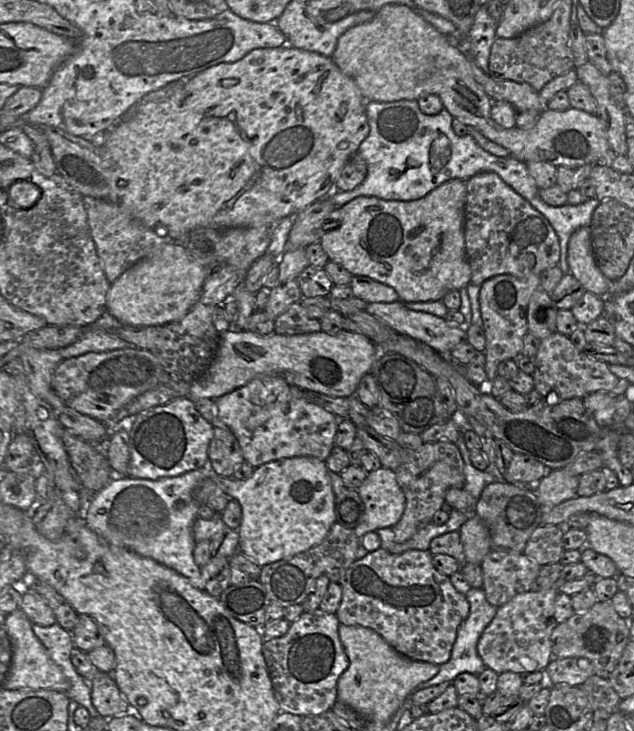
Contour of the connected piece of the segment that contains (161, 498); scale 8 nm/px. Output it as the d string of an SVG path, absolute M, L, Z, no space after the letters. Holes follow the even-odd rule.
M208 464L179 476L164 477L158 480L113 476L107 485L94 495L87 509L83 510L83 520L106 543L151 558L187 578L193 587L205 590L200 567L193 559L196 543L193 538L193 524L199 517L198 510L201 506L194 500L193 491L202 480L210 476L214 475ZM179 500L185 503L185 506L181 509L177 509L175 505Z

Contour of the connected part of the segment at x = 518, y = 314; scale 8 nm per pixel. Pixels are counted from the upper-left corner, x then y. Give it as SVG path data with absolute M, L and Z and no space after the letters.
M510 274L496 275L480 286L479 303L486 337L486 374L489 385L498 376L498 365L507 359L522 356L523 338L529 332L527 311L532 294L541 288L540 275L531 274L525 279Z

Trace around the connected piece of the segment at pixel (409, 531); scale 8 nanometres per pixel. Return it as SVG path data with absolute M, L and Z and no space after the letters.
M449 441L423 443L416 450L404 450L403 461L394 472L397 483L406 498L404 513L392 528L396 543L406 542L431 523L436 512L446 505L447 491L450 488L464 488L466 483L462 454L457 444Z

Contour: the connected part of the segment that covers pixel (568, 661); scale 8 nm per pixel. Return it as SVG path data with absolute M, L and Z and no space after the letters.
M552 658L545 668L545 687L550 689L560 683L580 686L592 675L594 675L593 665L586 658Z

